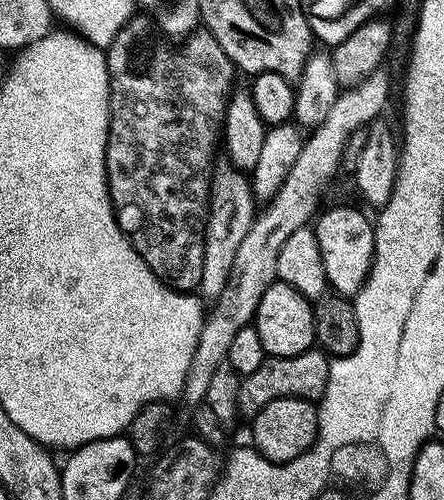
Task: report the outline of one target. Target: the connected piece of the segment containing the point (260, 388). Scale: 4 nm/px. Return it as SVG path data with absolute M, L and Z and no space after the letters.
M312 347L301 355L288 357L266 357L253 371L253 375L242 378L237 391L237 407L239 417L254 419L273 399L305 399L318 403L325 395L325 387L329 383L329 367L331 361L328 354L318 347Z

